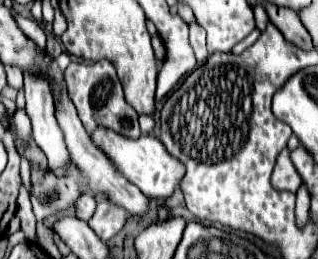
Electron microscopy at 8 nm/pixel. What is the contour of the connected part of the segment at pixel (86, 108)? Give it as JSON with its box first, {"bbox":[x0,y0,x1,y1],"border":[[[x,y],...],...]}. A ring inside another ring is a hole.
{"bbox":[65,61,141,139],"border":[[[73,61],[65,69],[65,81],[67,81],[67,89],[71,93],[71,99],[77,107],[79,119],[83,121],[89,135],[93,135],[93,131],[97,127],[105,127],[105,129],[113,129],[119,135],[131,137],[131,139],[141,137],[141,129],[137,123],[137,111],[125,101],[123,87],[117,79],[115,67],[109,61],[97,61],[93,65]]]}

